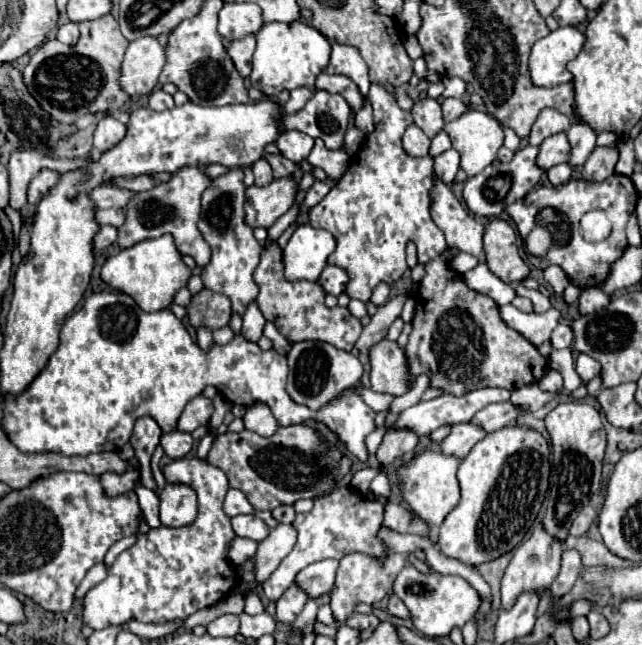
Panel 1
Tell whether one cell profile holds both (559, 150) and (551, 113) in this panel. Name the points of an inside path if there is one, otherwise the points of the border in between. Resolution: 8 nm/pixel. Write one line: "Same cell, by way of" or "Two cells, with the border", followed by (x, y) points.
Two cells, with the border (538, 147), (542, 144), (542, 141), (549, 138), (549, 136), (553, 136), (553, 134), (558, 134), (559, 132), (566, 132)

